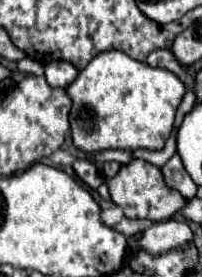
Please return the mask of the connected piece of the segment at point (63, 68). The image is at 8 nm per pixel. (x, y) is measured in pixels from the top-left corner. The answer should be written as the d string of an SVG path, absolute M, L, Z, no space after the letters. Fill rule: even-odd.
M52 61L46 65L46 81L52 87L68 87L76 75L78 71L68 61Z

